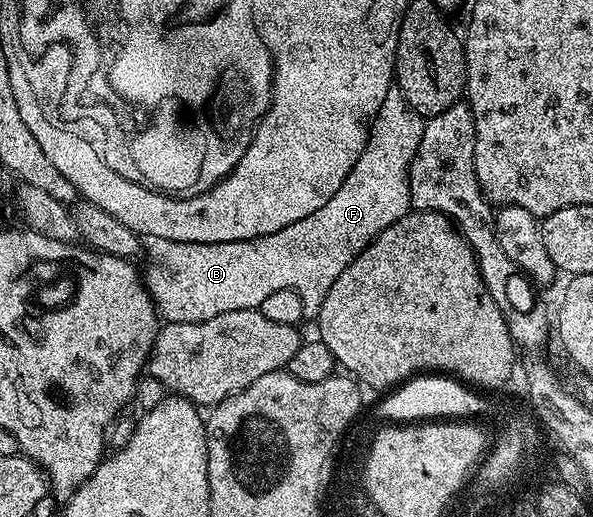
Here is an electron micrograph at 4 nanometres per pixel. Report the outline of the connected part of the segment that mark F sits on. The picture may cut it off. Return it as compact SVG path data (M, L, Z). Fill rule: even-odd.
M391 90L380 102L380 110L370 126L370 137L348 178L316 210L298 222L298 240L302 240L302 294L304 317L317 317L320 306L332 290L332 282L388 226L392 226L410 206L410 167L426 129L426 120L406 101L401 92Z

